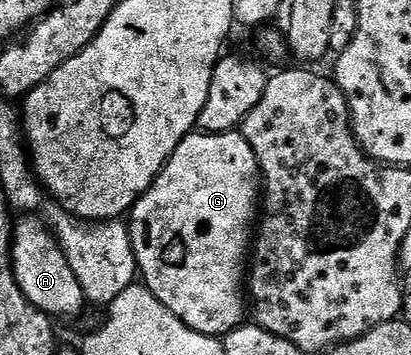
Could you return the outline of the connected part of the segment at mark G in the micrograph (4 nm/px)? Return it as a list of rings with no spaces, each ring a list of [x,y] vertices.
[[[193,132],[174,148],[154,184],[132,207],[130,231],[139,277],[143,285],[194,332],[220,338],[238,329],[245,321],[246,263],[254,242],[254,223],[261,198],[260,165],[243,133]]]

